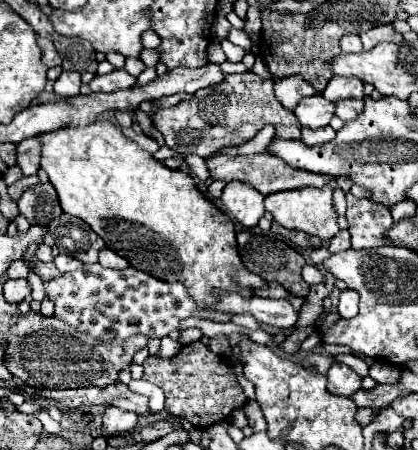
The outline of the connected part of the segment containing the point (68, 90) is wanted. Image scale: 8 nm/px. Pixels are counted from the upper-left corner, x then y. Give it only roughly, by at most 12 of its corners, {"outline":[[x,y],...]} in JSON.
{"outline":[[63,71],[53,91],[59,97],[79,95],[81,75]]}

